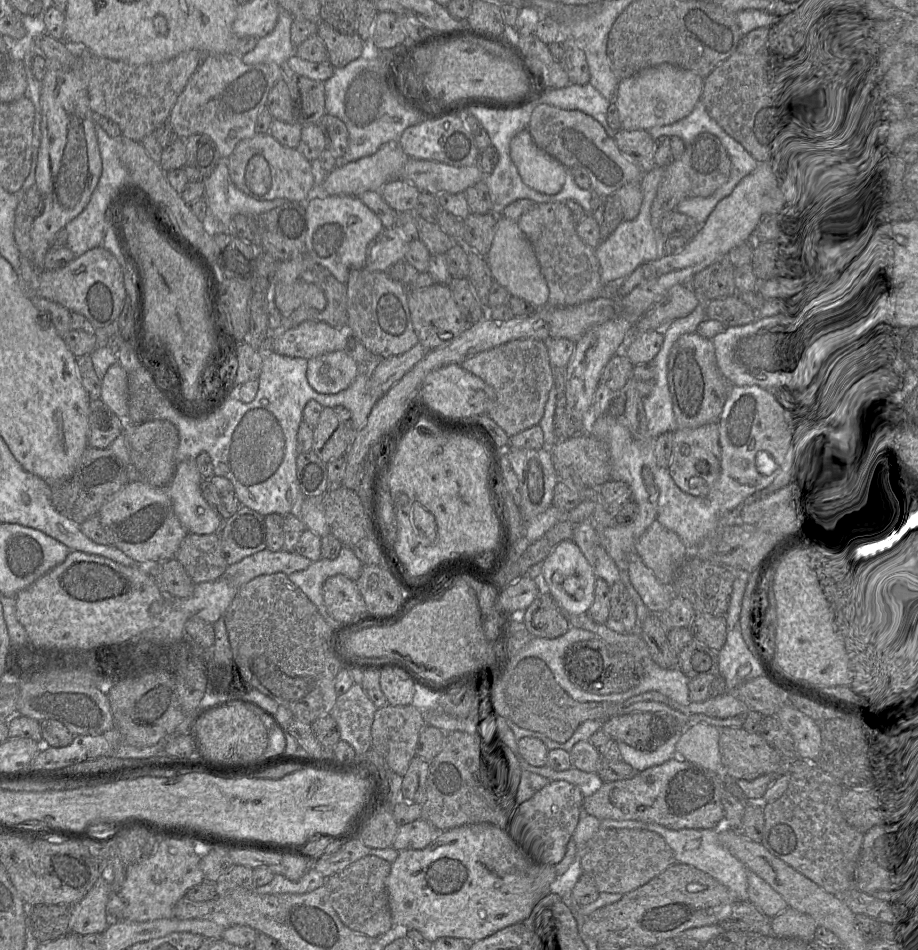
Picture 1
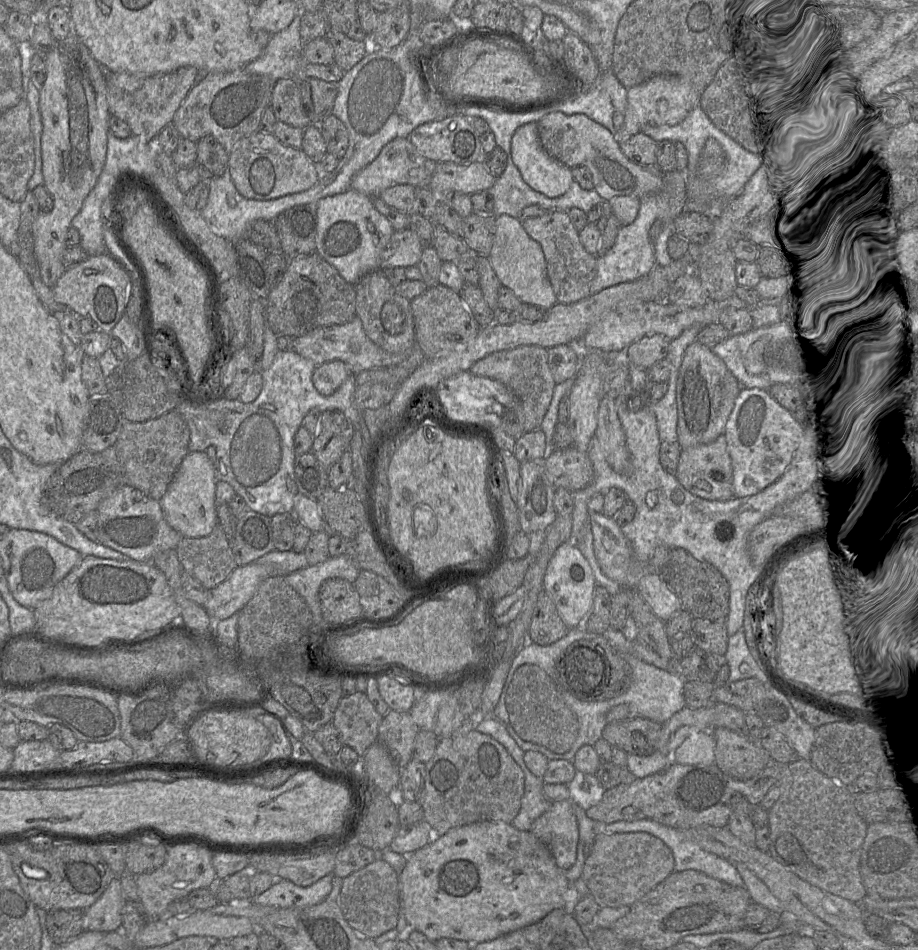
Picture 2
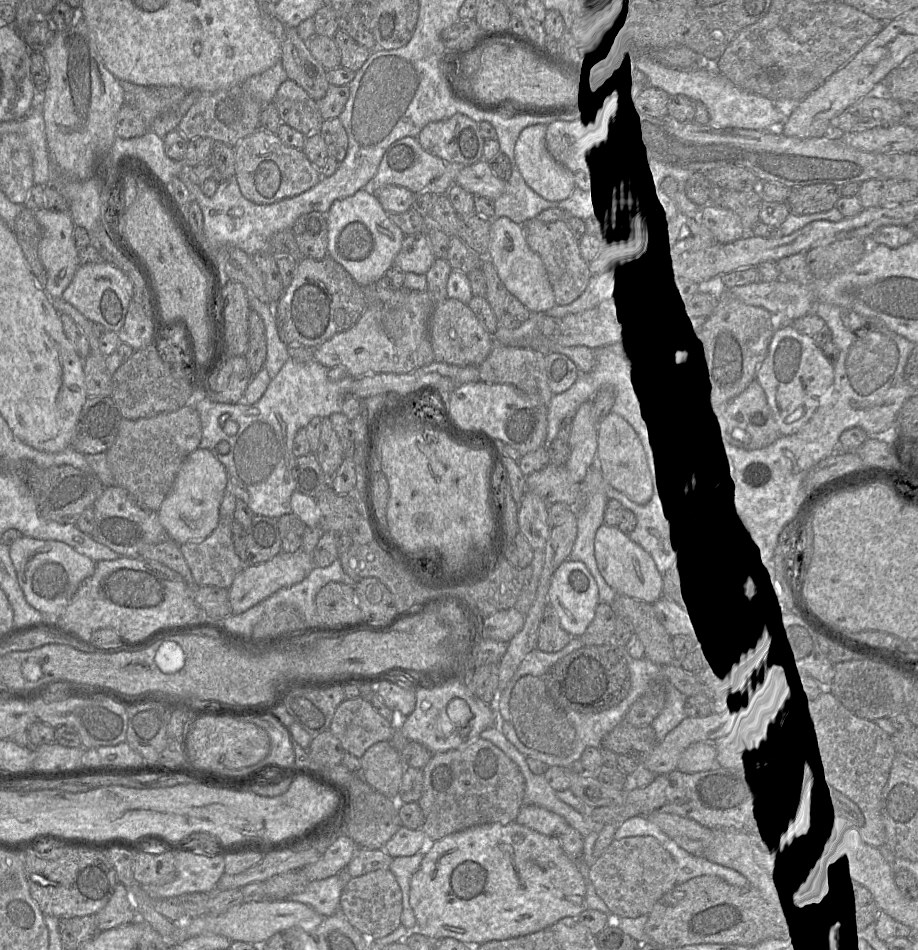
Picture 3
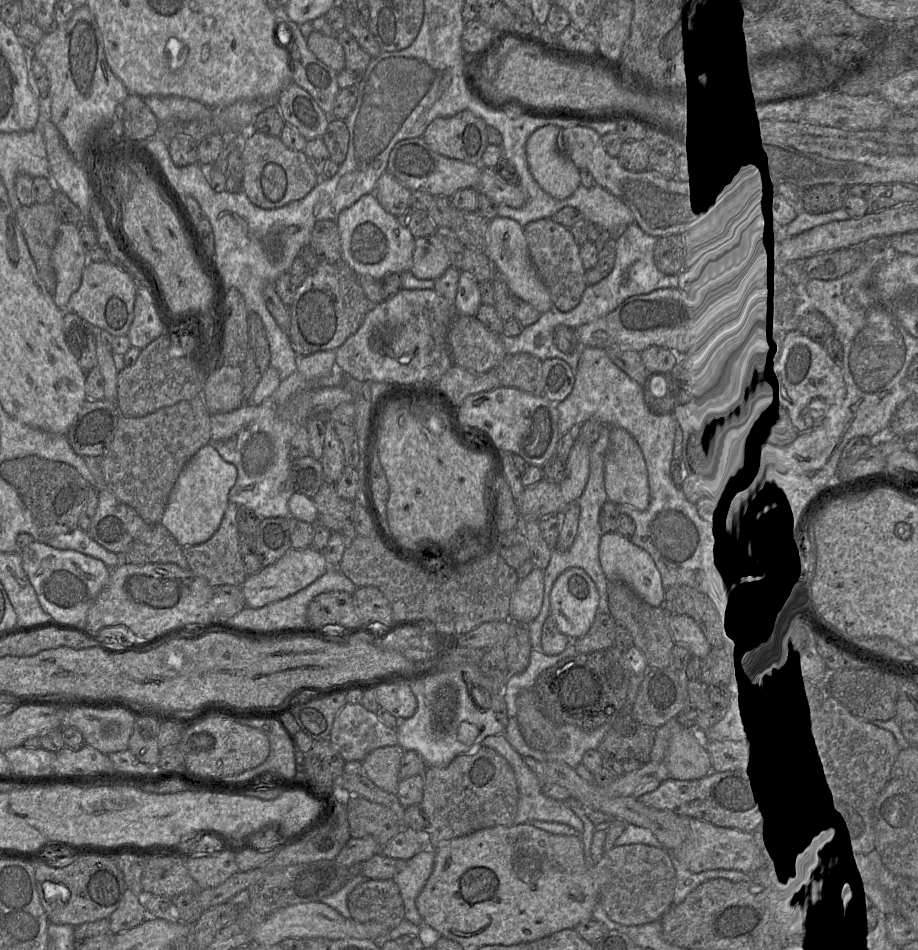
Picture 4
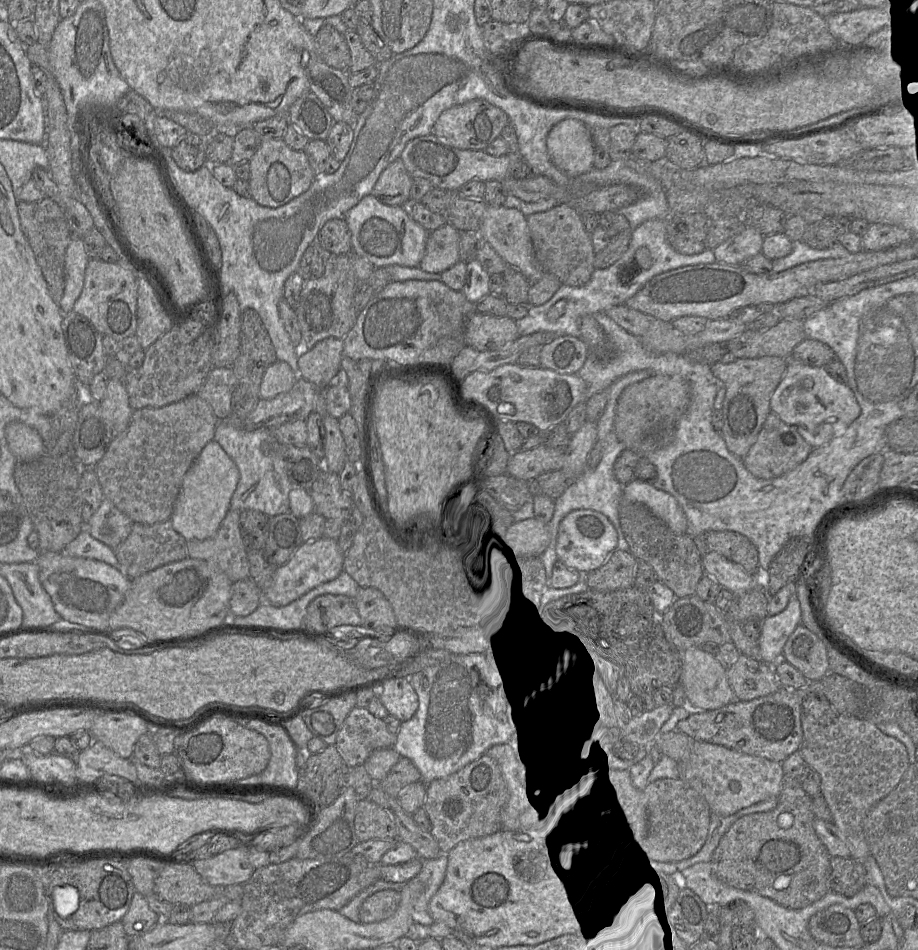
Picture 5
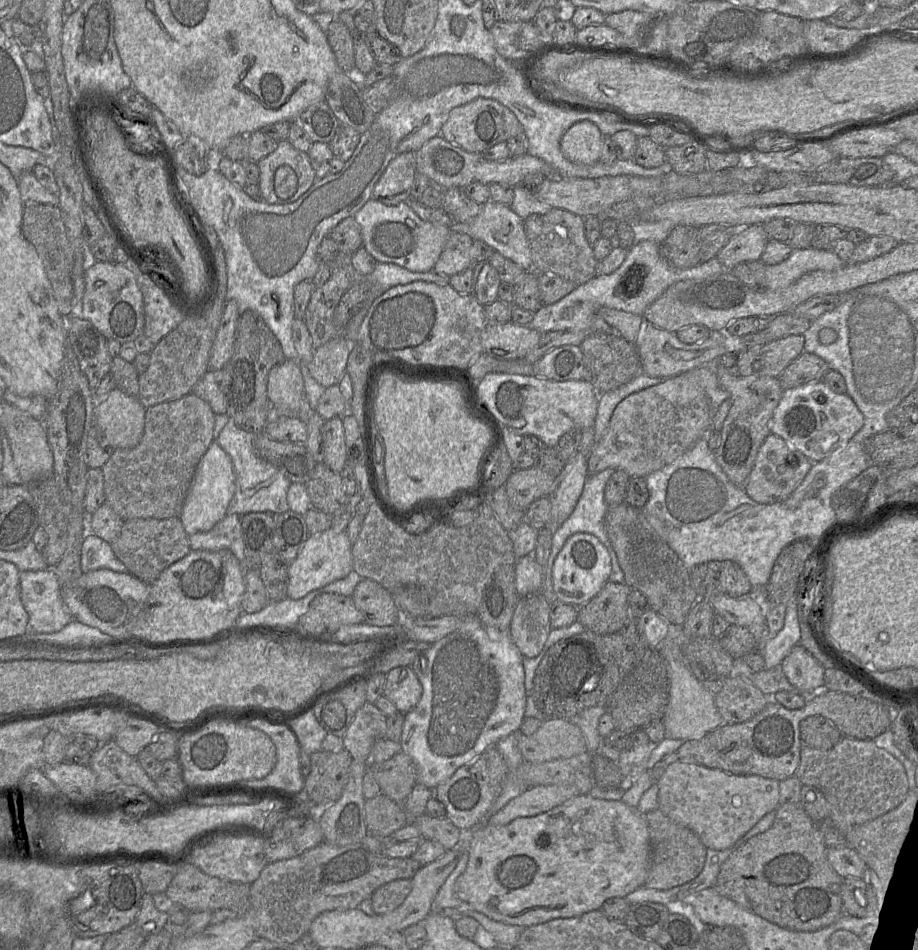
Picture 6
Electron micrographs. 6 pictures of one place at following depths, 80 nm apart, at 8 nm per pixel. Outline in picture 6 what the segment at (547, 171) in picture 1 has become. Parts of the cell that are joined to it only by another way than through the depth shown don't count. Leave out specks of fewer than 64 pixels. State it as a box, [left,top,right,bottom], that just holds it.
[560,121,602,165]

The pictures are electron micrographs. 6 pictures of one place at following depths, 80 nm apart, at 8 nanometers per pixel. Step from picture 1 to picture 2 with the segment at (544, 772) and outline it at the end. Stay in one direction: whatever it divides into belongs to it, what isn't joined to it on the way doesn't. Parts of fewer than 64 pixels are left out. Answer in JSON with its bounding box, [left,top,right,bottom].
[567,770,606,810]

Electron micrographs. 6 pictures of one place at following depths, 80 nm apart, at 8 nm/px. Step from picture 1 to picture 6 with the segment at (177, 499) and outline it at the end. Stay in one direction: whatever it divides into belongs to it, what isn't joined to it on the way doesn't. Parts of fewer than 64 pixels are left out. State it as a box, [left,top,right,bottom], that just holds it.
[179,440,236,535]

